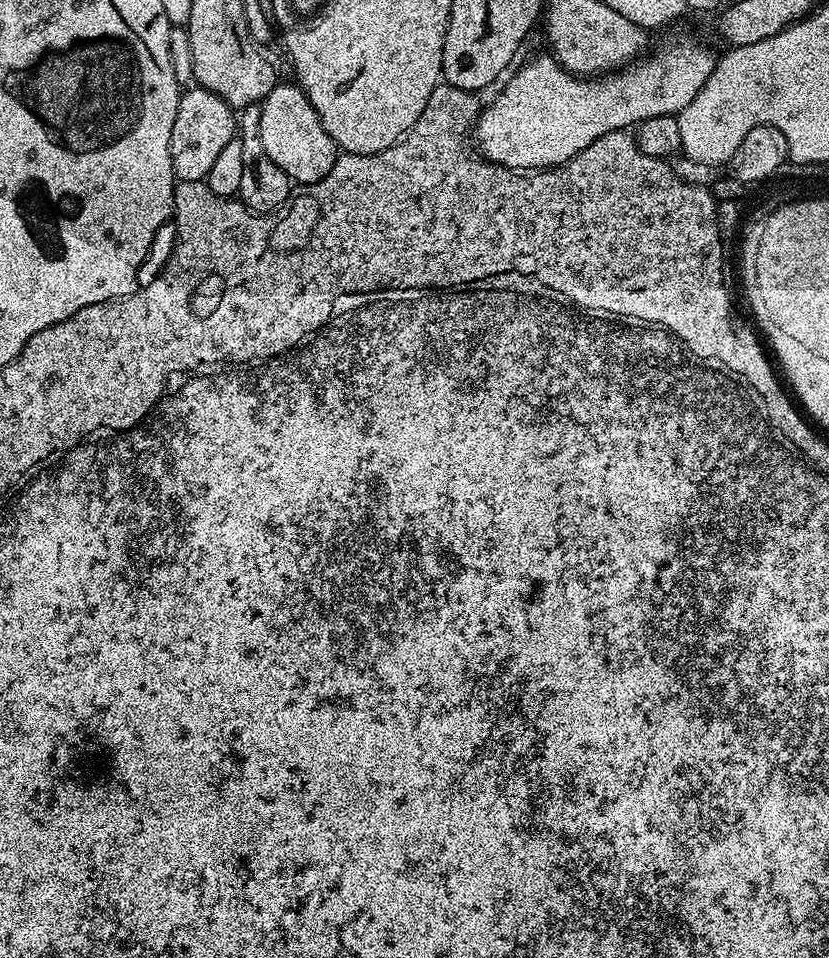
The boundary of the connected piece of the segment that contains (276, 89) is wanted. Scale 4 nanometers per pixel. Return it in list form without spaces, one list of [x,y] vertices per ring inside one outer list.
[[[277,82],[259,105],[262,150],[266,150],[274,166],[278,166],[278,170],[282,170],[289,180],[300,186],[326,178],[334,166],[338,149],[330,134],[326,134],[310,98],[306,98],[299,84]]]

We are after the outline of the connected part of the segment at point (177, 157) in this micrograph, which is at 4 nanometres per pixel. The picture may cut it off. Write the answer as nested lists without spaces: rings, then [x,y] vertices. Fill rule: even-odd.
[[[192,86],[181,95],[178,114],[174,114],[174,130],[170,130],[170,158],[172,173],[177,181],[207,181],[210,166],[218,158],[226,142],[237,139],[237,113],[218,94],[199,86]],[[189,91],[189,92],[188,92]]]

